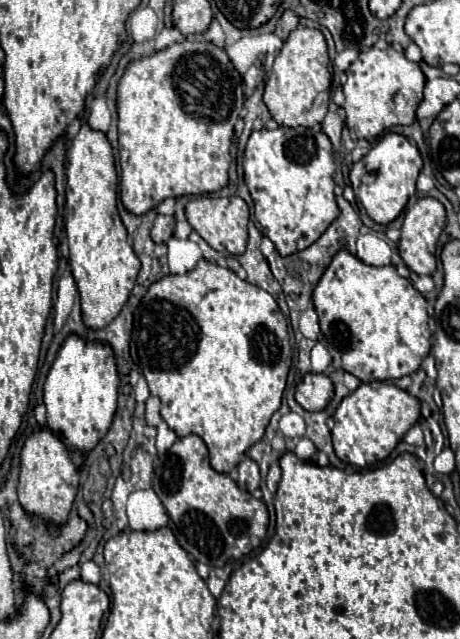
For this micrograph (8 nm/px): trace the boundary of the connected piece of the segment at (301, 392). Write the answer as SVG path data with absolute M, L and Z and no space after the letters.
M310 372L296 388L296 402L308 412L324 410L332 396L334 396L334 386L326 374Z

